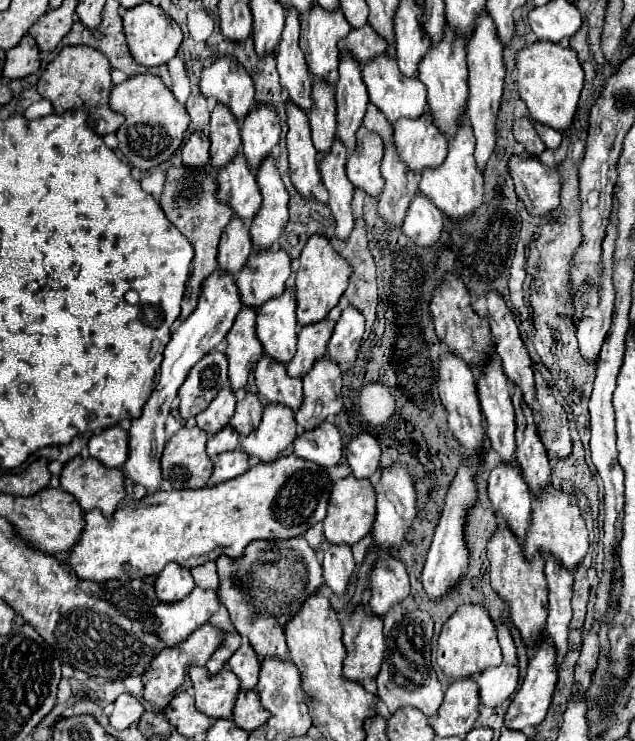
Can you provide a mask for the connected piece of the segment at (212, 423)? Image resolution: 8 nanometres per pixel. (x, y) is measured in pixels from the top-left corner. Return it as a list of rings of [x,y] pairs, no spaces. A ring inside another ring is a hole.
[[[222,388],[218,396],[208,404],[208,408],[196,416],[198,428],[202,428],[206,434],[216,434],[220,428],[224,428],[230,422],[234,406],[236,406],[236,396],[232,388]]]

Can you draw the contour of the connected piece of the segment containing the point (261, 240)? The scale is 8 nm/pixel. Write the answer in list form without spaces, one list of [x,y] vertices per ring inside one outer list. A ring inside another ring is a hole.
[[[274,156],[264,160],[264,164],[260,164],[260,168],[256,170],[256,180],[258,180],[264,200],[262,200],[260,212],[256,212],[252,220],[250,234],[258,250],[268,250],[278,244],[278,238],[284,232],[284,226],[288,222],[290,196],[274,164]]]

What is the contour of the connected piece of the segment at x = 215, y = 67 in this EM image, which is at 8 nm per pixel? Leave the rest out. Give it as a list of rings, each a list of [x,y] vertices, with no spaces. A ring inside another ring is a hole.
[[[218,56],[200,74],[200,92],[228,106],[242,120],[254,106],[254,84],[242,64],[232,56]]]

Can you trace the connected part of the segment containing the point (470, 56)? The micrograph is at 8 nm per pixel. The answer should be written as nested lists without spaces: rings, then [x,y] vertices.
[[[484,12],[480,20],[476,20],[476,32],[472,32],[472,40],[468,40],[466,46],[466,62],[468,62],[468,102],[466,102],[466,114],[470,118],[474,138],[476,138],[476,164],[480,170],[484,170],[492,148],[496,144],[496,114],[500,108],[502,88],[504,88],[504,62],[502,62],[502,44],[496,36],[496,24],[492,24],[492,18]]]

